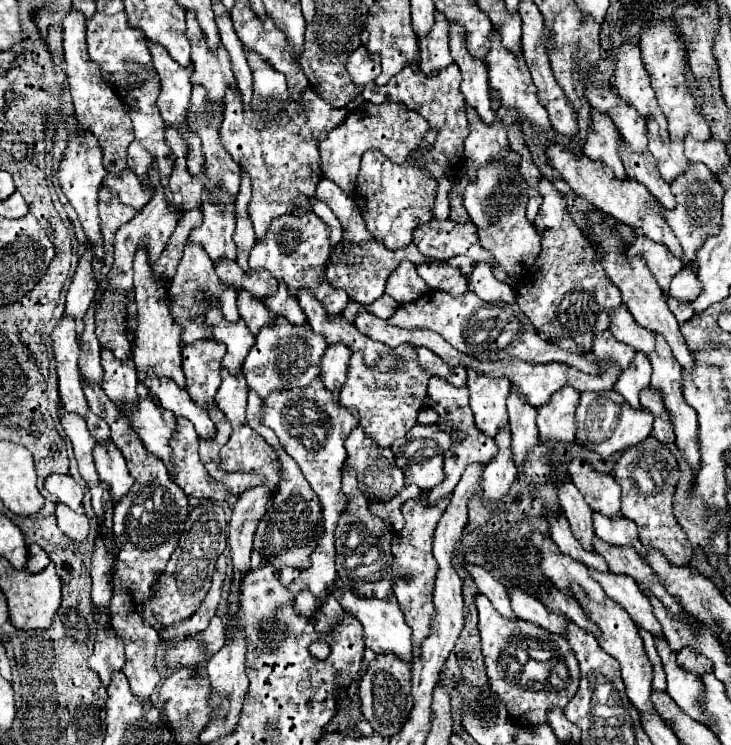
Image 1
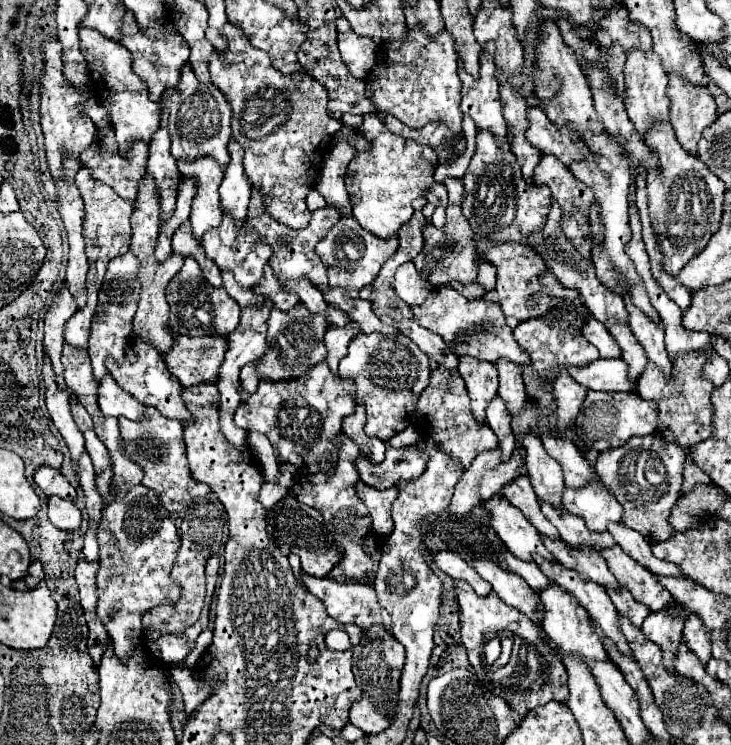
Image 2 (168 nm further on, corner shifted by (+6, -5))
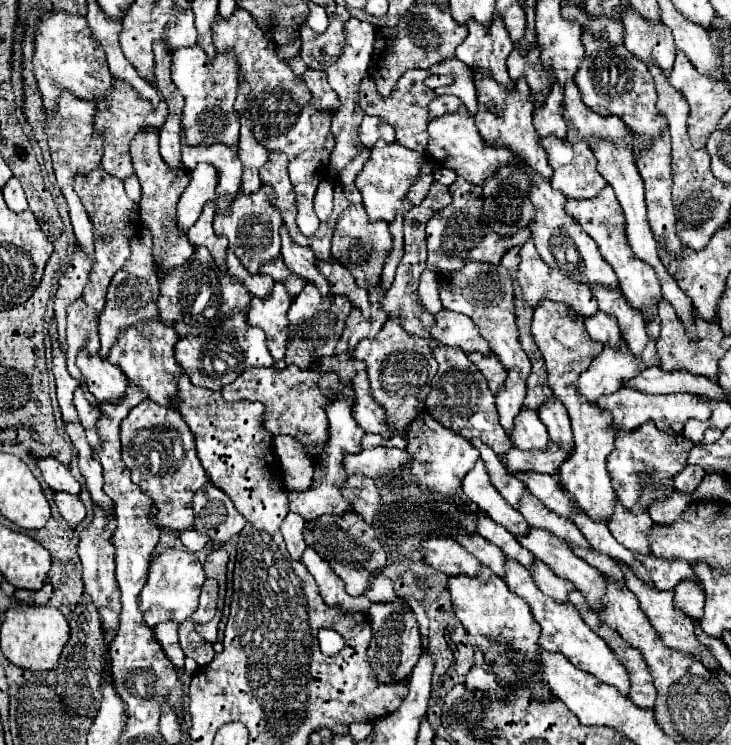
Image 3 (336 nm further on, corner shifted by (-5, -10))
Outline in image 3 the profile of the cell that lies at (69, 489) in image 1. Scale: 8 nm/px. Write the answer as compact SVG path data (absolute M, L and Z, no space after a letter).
M42 457L38 459L38 469L42 469L42 479L50 485L52 491L66 491L70 495L80 493L78 481L72 477L70 469L64 467L58 459Z

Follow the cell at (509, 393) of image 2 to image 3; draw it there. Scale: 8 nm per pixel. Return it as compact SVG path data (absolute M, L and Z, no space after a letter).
M468 261L460 271L442 273L440 279L440 301L446 309L468 315L476 327L480 329L480 335L490 343L492 351L500 357L502 365L506 369L518 367L520 375L528 379L530 375L530 359L520 347L518 341L518 327L516 327L516 313L514 313L514 281L506 267L502 265L488 265L488 263L476 263Z

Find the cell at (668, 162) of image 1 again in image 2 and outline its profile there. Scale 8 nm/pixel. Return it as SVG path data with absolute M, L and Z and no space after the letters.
M633 50L627 56L625 64L625 86L627 86L627 114L629 120L635 124L635 130L641 134L641 138L647 138L647 132L651 130L653 122L669 122L669 96L667 96L667 74L661 66L661 60L655 52L641 52Z

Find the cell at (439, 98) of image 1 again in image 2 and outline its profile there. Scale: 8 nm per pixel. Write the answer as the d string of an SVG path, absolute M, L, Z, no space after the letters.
M409 30L407 38L403 42L393 42L387 46L377 48L377 62L373 70L367 76L367 88L365 96L373 106L382 112L389 112L410 128L420 129L429 122L440 121L453 132L451 138L445 140L445 148L451 150L451 154L463 154L465 152L465 136L461 128L463 114L459 110L461 100L461 80L457 76L457 52L453 48L451 34L443 32L437 38L429 38L423 30Z

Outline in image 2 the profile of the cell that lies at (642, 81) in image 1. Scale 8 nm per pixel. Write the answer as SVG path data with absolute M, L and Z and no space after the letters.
M613 6L611 12L599 22L599 30L595 34L599 46L613 46L619 44L625 54L631 50L651 50L651 34L629 20L627 10L623 6Z

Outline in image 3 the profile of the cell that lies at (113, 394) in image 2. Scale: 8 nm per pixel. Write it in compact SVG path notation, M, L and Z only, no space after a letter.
M82 351L78 357L78 369L86 381L88 391L98 401L118 403L124 397L126 375L120 371L120 367L108 363L100 355L88 355Z

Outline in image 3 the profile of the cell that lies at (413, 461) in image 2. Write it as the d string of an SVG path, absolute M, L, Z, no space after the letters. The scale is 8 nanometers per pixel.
M366 449L356 455L344 455L344 469L348 475L366 475L372 479L392 477L402 471L402 467L412 459L408 451L402 449Z

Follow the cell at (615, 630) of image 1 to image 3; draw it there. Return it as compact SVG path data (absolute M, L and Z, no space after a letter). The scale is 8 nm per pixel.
M530 527L528 535L522 535L518 541L534 557L544 561L552 571L556 571L556 575L570 579L576 589L586 597L592 609L600 609L606 587L598 569L590 567L584 559L574 555L570 547L564 547L564 543L556 539L556 535L548 535L548 531L540 531L538 527Z

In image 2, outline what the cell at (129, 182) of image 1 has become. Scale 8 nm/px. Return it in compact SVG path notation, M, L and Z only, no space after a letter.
M105 130L105 132L97 132L95 142L79 156L81 164L87 166L91 170L91 176L107 186L111 186L121 198L125 198L127 202L135 202L137 200L137 192L139 192L139 182L143 180L145 172L147 172L147 146L145 144L135 144L129 150L129 156L119 156L119 148L115 142L115 134L113 130Z

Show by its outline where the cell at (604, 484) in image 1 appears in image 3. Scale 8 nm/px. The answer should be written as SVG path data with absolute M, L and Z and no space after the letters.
M552 397L550 403L544 403L544 409L540 409L538 415L540 415L540 421L546 425L546 429L550 433L550 439L554 443L558 443L566 449L574 447L570 419L568 419L566 407L564 407L564 403L560 403L560 399Z

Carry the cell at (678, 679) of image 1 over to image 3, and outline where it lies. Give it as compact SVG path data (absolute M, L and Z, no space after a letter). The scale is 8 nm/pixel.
M682 579L674 589L676 607L682 609L688 617L700 619L704 611L704 589L698 583L692 583L692 579Z

